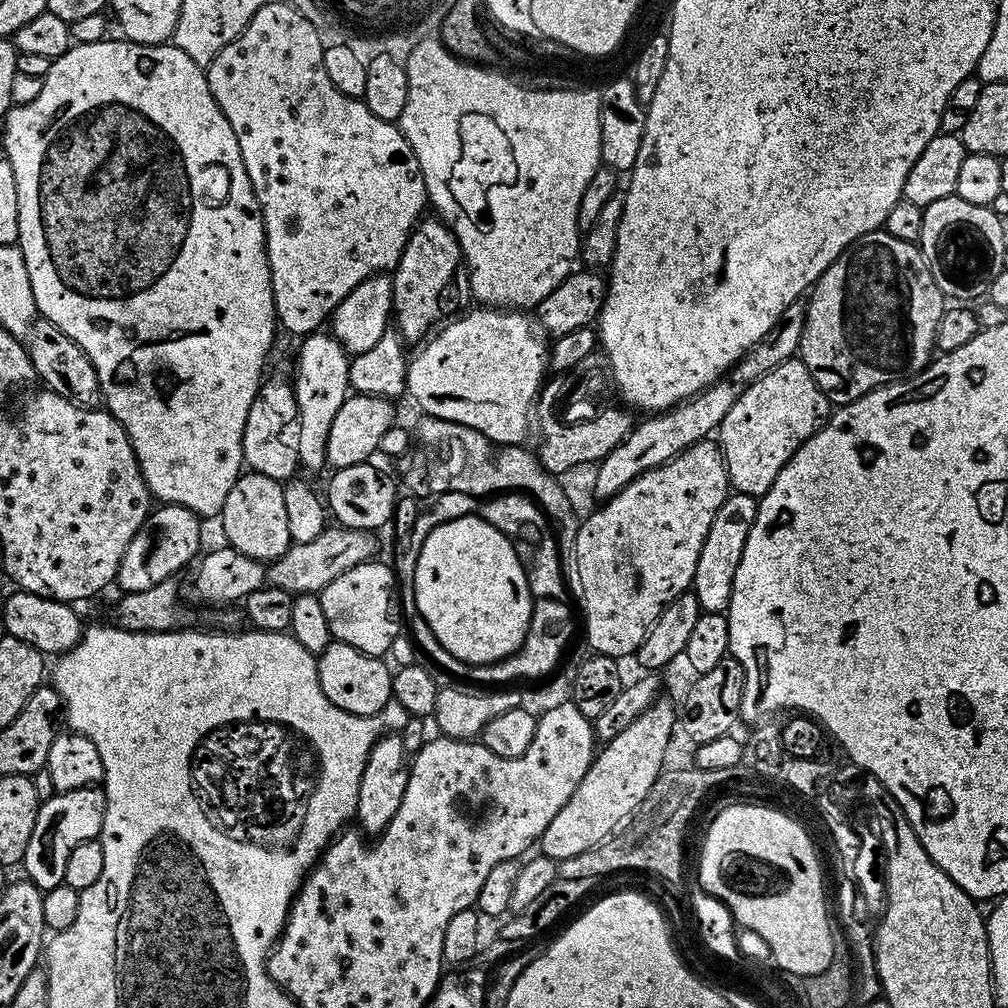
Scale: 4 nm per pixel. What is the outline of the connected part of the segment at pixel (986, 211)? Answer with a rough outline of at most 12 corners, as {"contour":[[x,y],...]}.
{"contour":[[958,195],[924,208],[918,247],[949,301],[1005,271],[1004,224]]}

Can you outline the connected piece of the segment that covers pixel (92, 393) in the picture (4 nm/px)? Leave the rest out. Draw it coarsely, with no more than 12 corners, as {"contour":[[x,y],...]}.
{"contour":[[54,322],[26,333],[45,389],[81,408],[101,403],[94,362]]}

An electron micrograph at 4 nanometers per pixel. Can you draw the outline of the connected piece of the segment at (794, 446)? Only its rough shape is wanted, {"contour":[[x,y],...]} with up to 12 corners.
{"contour":[[803,360],[745,387],[722,418],[729,485],[757,498],[824,425]]}

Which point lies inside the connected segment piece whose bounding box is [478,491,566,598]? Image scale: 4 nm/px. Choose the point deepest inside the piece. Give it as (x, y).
(516, 514)

